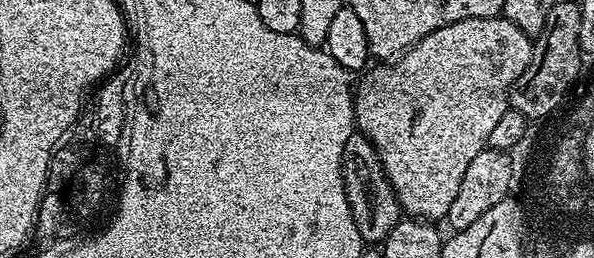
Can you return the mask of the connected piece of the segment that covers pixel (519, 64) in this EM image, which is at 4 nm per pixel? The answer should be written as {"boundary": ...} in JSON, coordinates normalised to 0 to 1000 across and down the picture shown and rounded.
{"boundary":[[[838,66],[835,74],[788,74],[786,81],[766,81],[746,112],[732,112],[732,128],[719,128],[689,186],[687,198],[675,202],[667,229],[643,240],[640,252],[628,252],[606,295],[594,360],[594,419],[598,422],[598,492],[606,519],[614,523],[625,547],[625,562],[635,585],[635,605],[641,624],[641,651],[648,663],[648,682],[655,690],[655,713],[662,725],[662,744],[668,752],[668,771],[675,787],[677,822],[684,837],[714,849],[717,857],[747,853],[759,810],[759,779],[766,779],[766,760],[773,752],[773,717],[779,717],[779,671],[786,671],[786,640],[806,609],[806,593],[823,566],[827,496],[838,477],[840,453],[847,453],[850,430],[859,426],[857,349],[864,337],[864,318],[879,291],[894,236],[897,202],[897,151],[874,97],[867,97],[854,70]]]}

